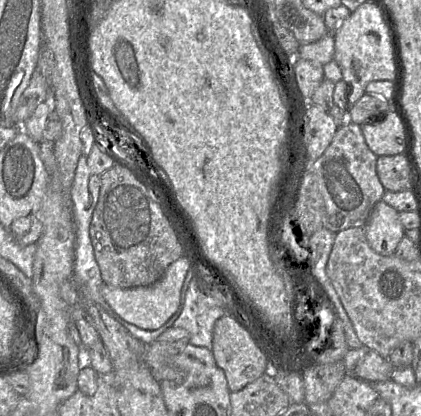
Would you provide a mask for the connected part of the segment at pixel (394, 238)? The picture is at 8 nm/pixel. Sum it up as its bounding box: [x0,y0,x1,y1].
[365,200,405,256]

